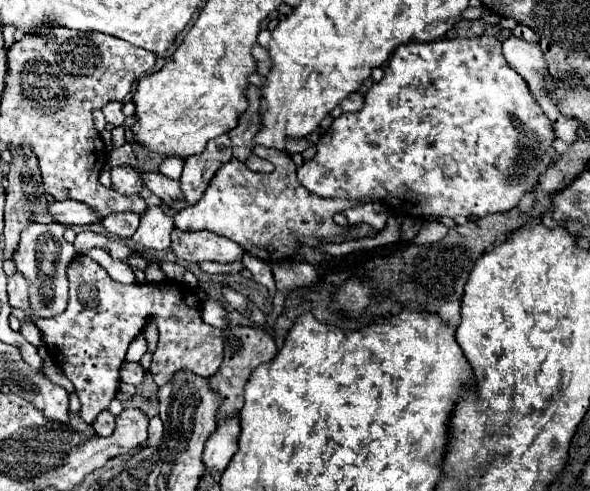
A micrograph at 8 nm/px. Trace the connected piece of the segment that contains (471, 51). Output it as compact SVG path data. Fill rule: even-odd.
M475 37L475 39L439 39L431 43L407 43L401 45L389 63L385 65L385 75L379 83L373 83L373 87L365 95L365 105L357 113L341 113L331 127L323 133L323 137L317 141L317 153L313 159L303 161L303 165L297 167L297 179L299 183L313 195L323 199L349 199L357 207L367 203L383 203L393 213L399 215L415 215L419 219L433 219L433 217L467 217L467 219L481 219L491 213L501 213L517 207L519 199L529 193L537 185L539 173L543 173L557 157L555 149L551 147L555 135L551 121L543 115L541 107L533 99L529 87L525 85L525 79L509 69L503 53L501 53L501 41L495 37ZM527 135L531 139L535 137L539 145L529 145Z

